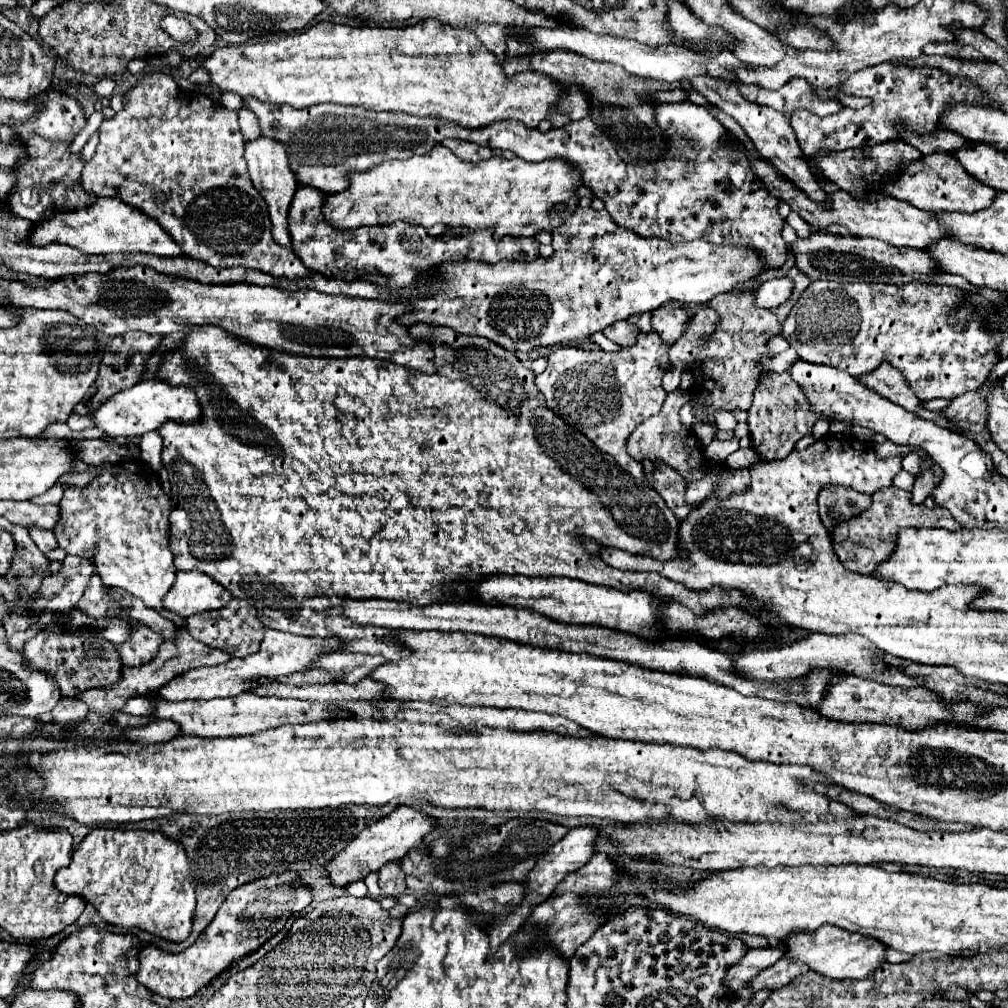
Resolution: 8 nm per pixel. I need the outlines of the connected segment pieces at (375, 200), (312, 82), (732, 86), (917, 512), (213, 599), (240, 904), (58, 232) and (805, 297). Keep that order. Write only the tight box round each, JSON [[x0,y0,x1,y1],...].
[[323,144,583,240],[203,20,591,128],[691,76,827,202],[831,486,961,576],[163,570,231,616],[135,872,313,1000],[29,198,183,258],[781,282,1001,402]]

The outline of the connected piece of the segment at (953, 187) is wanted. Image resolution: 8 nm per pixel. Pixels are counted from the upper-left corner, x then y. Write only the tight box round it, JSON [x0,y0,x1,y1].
[875,152,997,214]

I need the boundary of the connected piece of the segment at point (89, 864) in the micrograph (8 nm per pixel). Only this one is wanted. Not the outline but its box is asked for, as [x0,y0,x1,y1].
[53,828,195,942]

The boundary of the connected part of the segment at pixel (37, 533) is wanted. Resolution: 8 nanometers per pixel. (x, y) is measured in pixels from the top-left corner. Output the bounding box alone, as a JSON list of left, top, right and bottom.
[29,528,59,554]

